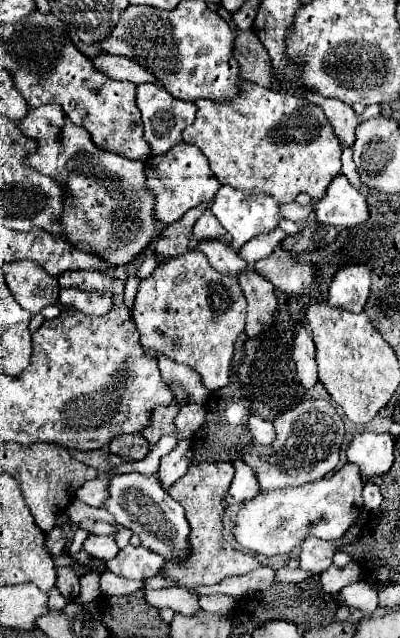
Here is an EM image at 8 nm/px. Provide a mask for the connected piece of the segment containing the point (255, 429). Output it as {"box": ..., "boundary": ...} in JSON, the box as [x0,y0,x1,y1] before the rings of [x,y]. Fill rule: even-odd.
{"box":[248,415,276,445],"boundary":[[[252,415],[248,419],[248,427],[250,427],[250,433],[258,445],[272,445],[272,439],[276,439],[276,431],[274,431],[272,421]]]}

